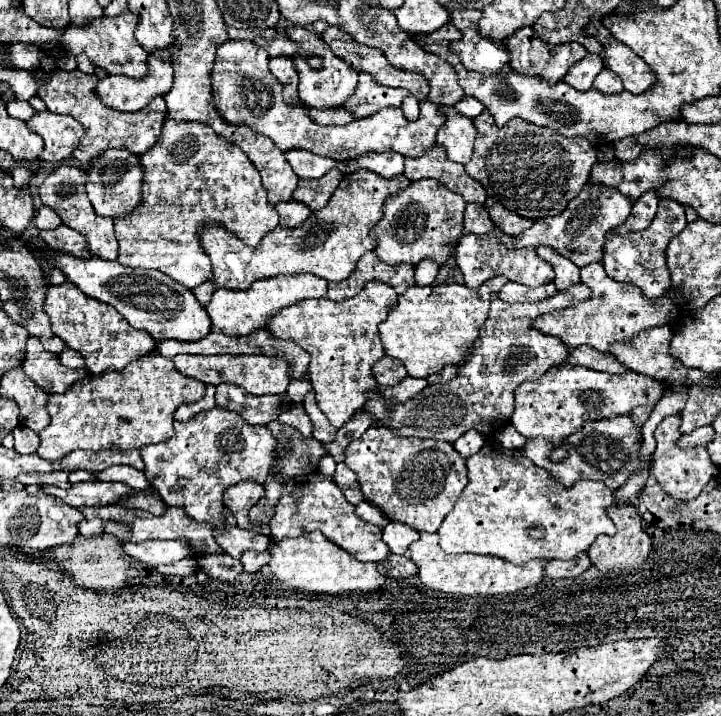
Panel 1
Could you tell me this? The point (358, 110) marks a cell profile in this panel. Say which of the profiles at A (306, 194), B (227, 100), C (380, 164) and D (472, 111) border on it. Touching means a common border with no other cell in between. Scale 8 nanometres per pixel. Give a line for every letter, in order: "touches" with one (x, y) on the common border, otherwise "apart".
A: apart
B: touches (393, 107)
C: apart
D: apart

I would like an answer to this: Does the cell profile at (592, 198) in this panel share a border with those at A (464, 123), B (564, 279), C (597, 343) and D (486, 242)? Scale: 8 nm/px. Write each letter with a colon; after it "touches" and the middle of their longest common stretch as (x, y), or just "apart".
A: apart
B: touches (559, 255)
C: touches (590, 263)
D: touches (524, 248)

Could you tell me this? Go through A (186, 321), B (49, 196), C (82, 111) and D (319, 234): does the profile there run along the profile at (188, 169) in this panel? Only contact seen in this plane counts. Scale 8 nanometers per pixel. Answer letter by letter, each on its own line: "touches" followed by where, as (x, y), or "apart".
A: touches (131, 266)
B: touches (116, 238)
C: touches (157, 138)
D: touches (229, 231)

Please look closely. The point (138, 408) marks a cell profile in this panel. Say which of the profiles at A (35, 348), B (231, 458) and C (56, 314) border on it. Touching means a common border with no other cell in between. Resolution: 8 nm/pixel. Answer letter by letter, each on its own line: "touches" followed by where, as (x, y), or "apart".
A: touches (71, 386)
B: touches (161, 441)
C: touches (122, 367)

